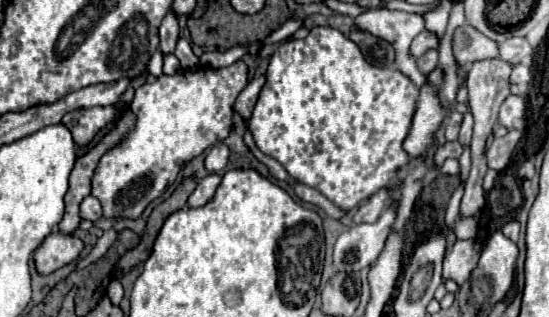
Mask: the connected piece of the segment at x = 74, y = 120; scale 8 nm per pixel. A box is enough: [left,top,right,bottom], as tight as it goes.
[62,107,116,147]

